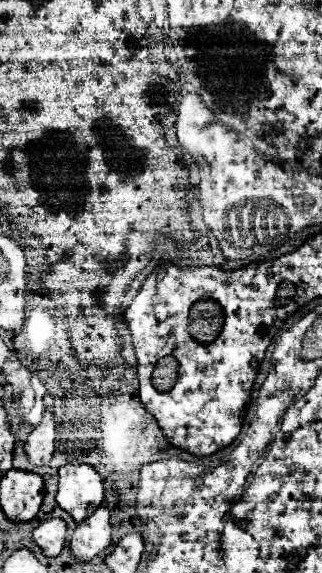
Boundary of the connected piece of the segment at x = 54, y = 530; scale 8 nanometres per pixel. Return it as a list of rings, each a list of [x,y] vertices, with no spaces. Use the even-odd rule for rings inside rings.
[[[57,517],[45,519],[45,521],[39,523],[39,527],[35,527],[33,539],[43,549],[43,553],[47,557],[57,557],[65,547],[67,525],[65,525],[63,519],[57,519]]]

